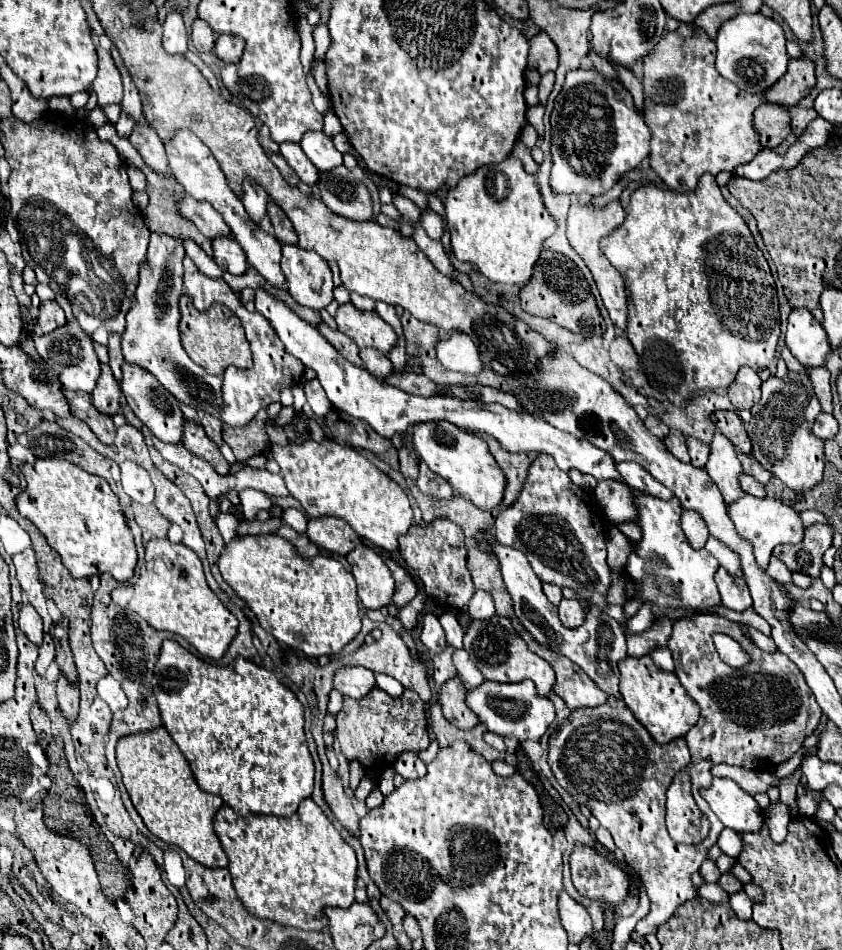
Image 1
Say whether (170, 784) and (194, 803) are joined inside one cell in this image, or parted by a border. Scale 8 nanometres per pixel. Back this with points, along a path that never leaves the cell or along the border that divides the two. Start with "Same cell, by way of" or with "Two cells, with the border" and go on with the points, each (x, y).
Same cell, by way of (175, 789), (192, 798)

